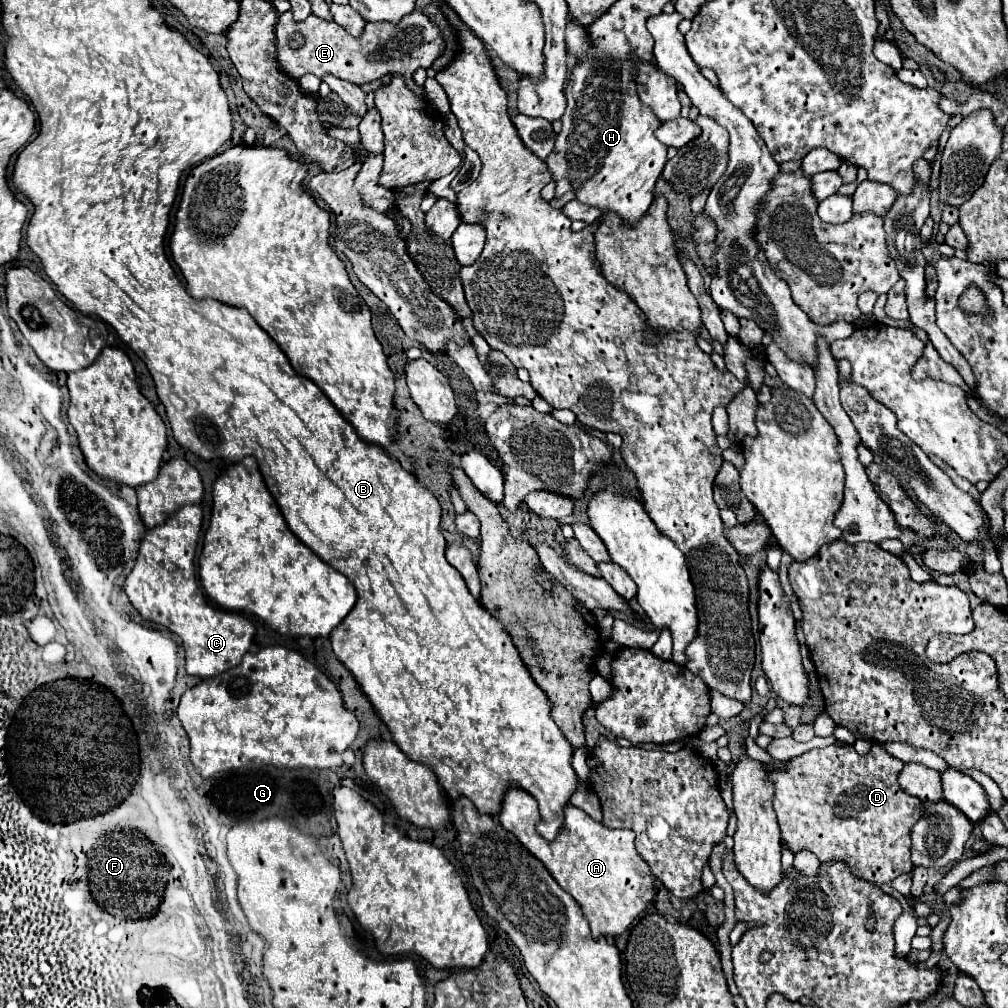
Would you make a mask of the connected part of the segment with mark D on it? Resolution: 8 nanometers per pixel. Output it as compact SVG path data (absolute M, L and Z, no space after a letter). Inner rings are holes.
M833 744L827 748L807 750L807 754L791 758L781 768L771 770L769 780L775 784L771 804L781 828L781 842L793 854L809 850L823 862L845 862L853 876L871 884L881 886L893 882L899 874L911 870L909 834L921 816L921 800L905 794L897 782L901 768L903 762L883 752L877 744L873 744L867 756L857 754L849 744Z

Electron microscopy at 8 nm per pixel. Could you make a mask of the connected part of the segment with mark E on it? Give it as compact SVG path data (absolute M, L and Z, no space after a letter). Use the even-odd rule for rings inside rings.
M415 8L409 16L405 16L405 20L401 20L397 26L389 22L367 22L361 38L353 38L339 24L321 20L313 14L305 22L295 24L293 14L285 12L279 16L275 34L277 50L279 50L277 60L283 66L285 74L289 74L295 80L311 72L319 78L331 74L353 84L369 84L385 74L395 74L395 76L401 74L403 80L409 84L409 88L419 94L423 94L423 88L413 84L411 80L413 72L417 68L429 68L445 50L441 28L433 24L419 8ZM295 32L303 34L305 38L301 50L291 50L289 46L289 38Z

